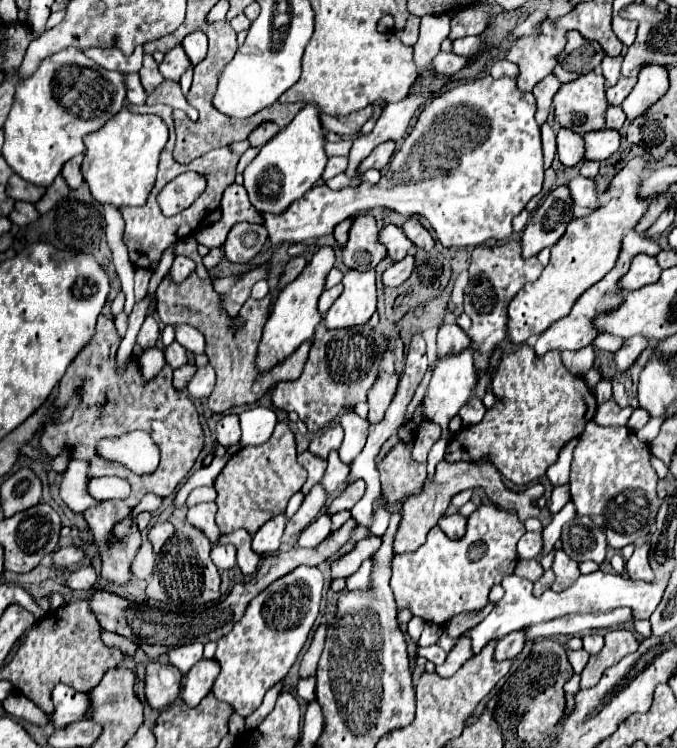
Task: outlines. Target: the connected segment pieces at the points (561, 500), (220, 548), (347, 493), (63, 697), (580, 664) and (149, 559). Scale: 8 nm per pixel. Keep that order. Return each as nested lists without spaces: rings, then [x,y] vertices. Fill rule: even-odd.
[[[565,483],[565,485],[557,485],[557,487],[553,489],[553,495],[551,495],[549,511],[551,511],[551,513],[557,513],[569,499],[571,499],[571,495],[569,495],[569,485],[567,485],[567,483]]]
[[[213,545],[211,559],[217,565],[217,569],[231,569],[235,565],[235,547],[229,545]]]
[[[359,479],[359,481],[355,481],[353,485],[349,485],[331,505],[329,505],[329,513],[333,515],[333,513],[337,513],[337,511],[343,511],[343,509],[353,509],[353,505],[363,497],[363,493],[365,493],[365,481],[363,479]]]
[[[59,683],[53,689],[53,713],[49,715],[49,725],[53,729],[65,727],[73,721],[87,719],[89,715],[89,699],[85,693],[77,693],[71,687]]]
[[[567,649],[567,657],[569,657],[575,673],[581,673],[585,663],[587,663],[587,659],[589,659],[589,655],[585,655],[583,651],[573,651],[573,649]]]
[[[145,539],[141,545],[141,551],[137,553],[135,561],[133,561],[133,575],[137,579],[147,579],[153,573],[155,567],[155,553],[153,553],[153,545]]]

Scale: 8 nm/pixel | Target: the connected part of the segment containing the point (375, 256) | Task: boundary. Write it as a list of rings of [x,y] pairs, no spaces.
[[[357,215],[349,231],[349,241],[343,247],[343,263],[349,269],[369,271],[387,257],[385,245],[379,241],[379,227],[373,215]]]

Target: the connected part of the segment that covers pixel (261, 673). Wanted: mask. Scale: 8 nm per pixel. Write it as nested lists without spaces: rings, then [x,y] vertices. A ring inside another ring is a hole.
[[[295,567],[289,575],[273,581],[247,607],[229,635],[217,641],[215,659],[221,663],[221,673],[215,679],[213,693],[219,701],[227,701],[241,717],[251,715],[263,701],[263,695],[281,677],[287,675],[309,631],[319,615],[323,591],[323,575],[317,567]]]

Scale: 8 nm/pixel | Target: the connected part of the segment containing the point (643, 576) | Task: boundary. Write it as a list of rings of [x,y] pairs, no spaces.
[[[647,543],[643,547],[635,549],[633,557],[627,561],[627,571],[629,571],[631,579],[641,579],[641,581],[649,581],[649,583],[655,579],[647,557],[649,557],[649,545]]]

